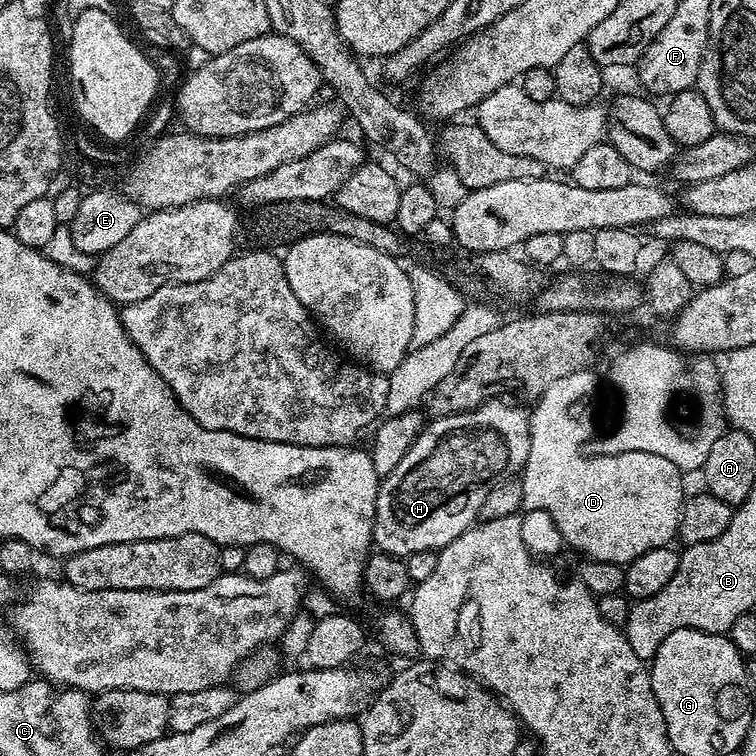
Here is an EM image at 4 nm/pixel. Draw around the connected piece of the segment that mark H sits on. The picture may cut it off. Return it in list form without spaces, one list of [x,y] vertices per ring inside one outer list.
[[[493,398],[478,408],[471,408],[468,412],[457,412],[454,416],[438,416],[425,423],[424,429],[420,431],[418,438],[410,446],[410,450],[406,450],[402,462],[398,462],[398,466],[394,466],[394,470],[390,470],[390,474],[381,479],[378,498],[376,499],[374,526],[372,527],[372,542],[379,551],[391,556],[406,558],[410,554],[436,552],[444,548],[450,542],[454,542],[454,538],[458,538],[458,534],[462,534],[477,523],[482,502],[486,502],[486,494],[490,494],[492,487],[503,480],[513,479],[523,469],[526,458],[530,454],[530,416],[527,411],[523,412],[518,405],[503,404],[504,402],[503,399]]]

